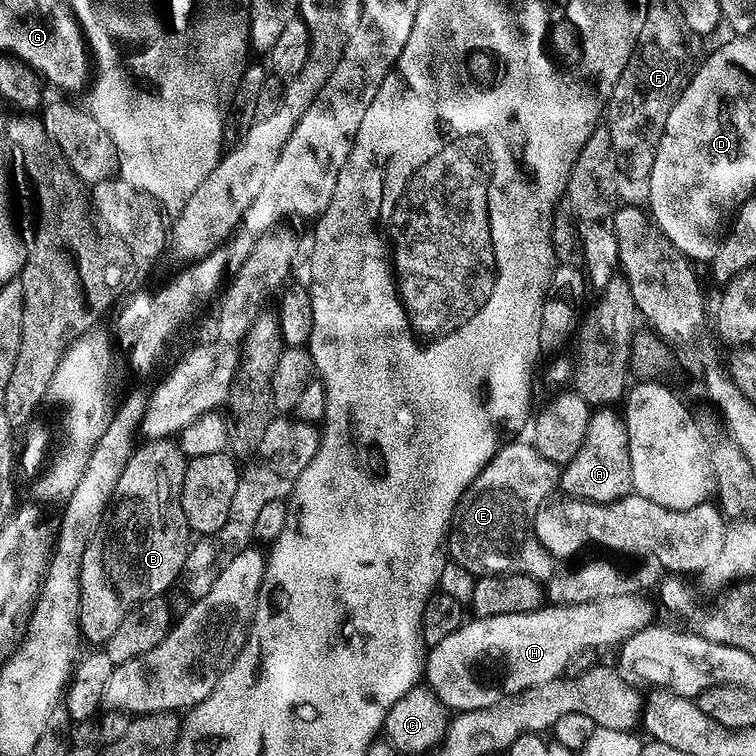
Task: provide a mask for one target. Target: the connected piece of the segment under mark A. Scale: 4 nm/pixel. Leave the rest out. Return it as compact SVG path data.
M600 406L589 415L586 438L578 454L563 465L558 476L558 488L564 491L561 493L565 497L600 504L612 503L632 492L628 435L624 429L623 415L615 407Z

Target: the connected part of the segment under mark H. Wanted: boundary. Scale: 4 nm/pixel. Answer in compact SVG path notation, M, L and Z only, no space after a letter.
M639 595L602 598L601 601L582 602L581 605L556 605L549 603L522 614L498 614L469 619L454 634L427 649L422 664L422 680L432 695L445 709L453 713L482 710L500 696L518 694L527 688L542 686L565 675L567 664L582 651L600 650L623 643L638 630L649 627L648 608Z

